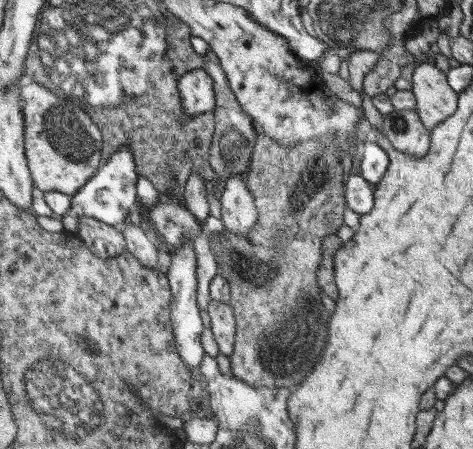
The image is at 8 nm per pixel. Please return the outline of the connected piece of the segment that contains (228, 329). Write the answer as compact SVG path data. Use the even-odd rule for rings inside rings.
M210 300L207 310L210 315L210 328L221 354L231 358L235 352L238 337L238 319L235 309L229 303Z

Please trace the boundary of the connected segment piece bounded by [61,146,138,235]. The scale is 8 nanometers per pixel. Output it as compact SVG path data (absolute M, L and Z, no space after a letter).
M123 146L119 152L111 157L95 173L95 176L72 196L69 211L62 215L64 230L77 235L80 232L79 218L81 216L100 220L109 225L125 224L129 216L129 208L135 205L138 199L138 172L135 156L131 146Z

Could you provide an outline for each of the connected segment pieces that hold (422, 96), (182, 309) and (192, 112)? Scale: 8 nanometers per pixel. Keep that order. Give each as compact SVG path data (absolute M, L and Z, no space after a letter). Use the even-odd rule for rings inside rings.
M434 64L415 66L410 91L415 97L417 116L428 131L451 116L456 108L457 93L449 87L445 74Z
M186 240L176 252L171 255L171 266L168 270L174 302L172 304L171 323L175 329L175 341L179 349L179 355L184 358L190 368L200 367L205 358L205 350L201 346L201 334L203 334L203 320L199 314L197 283L198 261L197 254L192 240Z
M205 69L187 72L180 78L177 88L181 95L185 119L217 108L218 95L215 92L215 83Z

